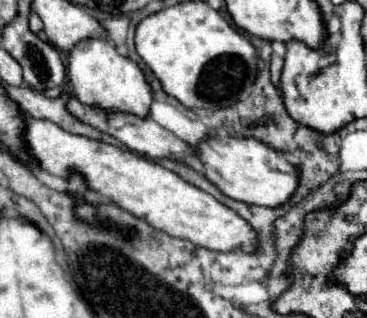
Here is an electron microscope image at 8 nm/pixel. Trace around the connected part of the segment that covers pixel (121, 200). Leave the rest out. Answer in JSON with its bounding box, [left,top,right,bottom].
[25,113,259,251]

